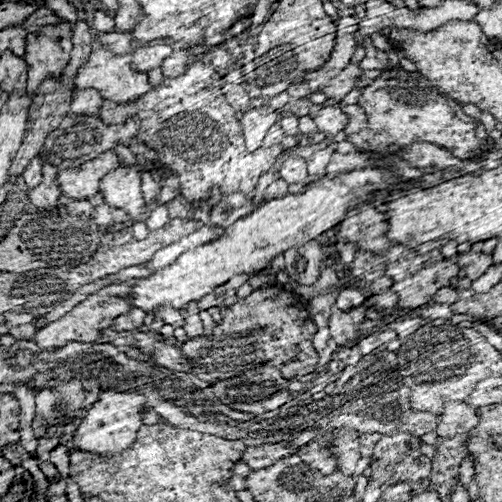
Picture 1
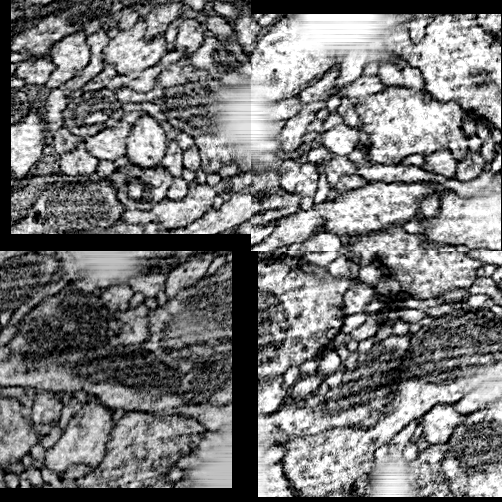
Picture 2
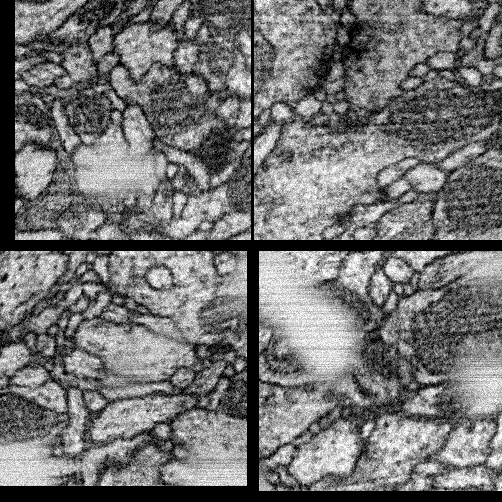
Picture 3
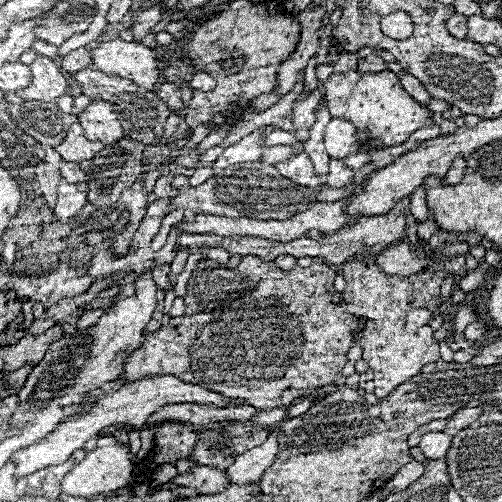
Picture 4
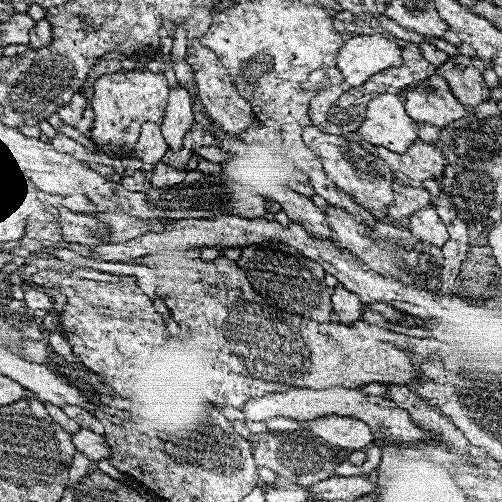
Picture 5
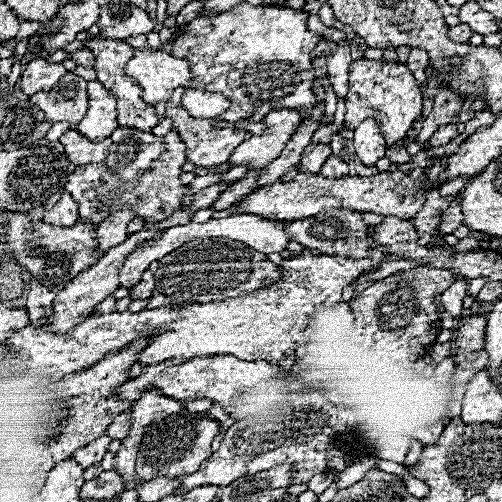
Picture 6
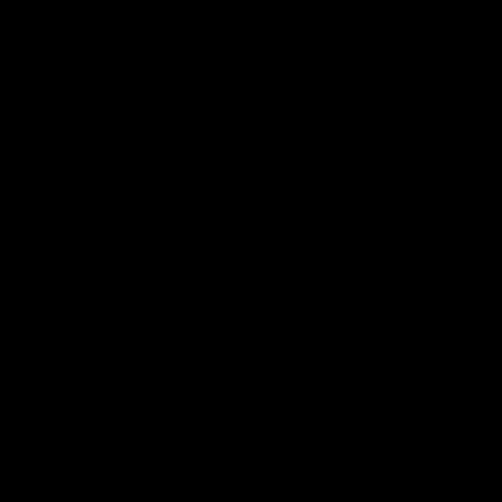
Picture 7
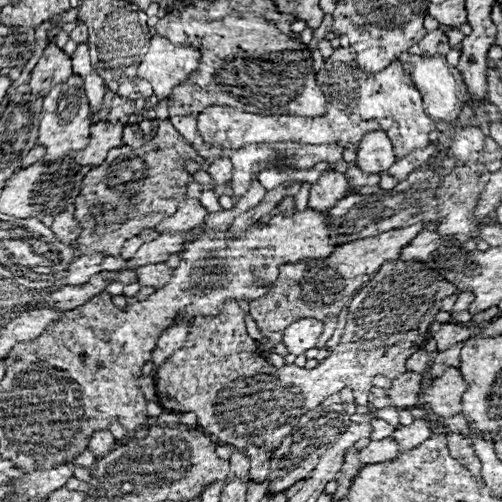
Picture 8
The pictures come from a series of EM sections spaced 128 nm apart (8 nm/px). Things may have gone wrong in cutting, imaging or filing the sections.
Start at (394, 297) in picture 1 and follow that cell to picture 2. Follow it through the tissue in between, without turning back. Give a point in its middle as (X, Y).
(339, 269)

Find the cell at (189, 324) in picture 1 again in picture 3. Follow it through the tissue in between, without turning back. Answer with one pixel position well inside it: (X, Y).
(439, 273)

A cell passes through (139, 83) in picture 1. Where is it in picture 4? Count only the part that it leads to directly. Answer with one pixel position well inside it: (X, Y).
(133, 62)

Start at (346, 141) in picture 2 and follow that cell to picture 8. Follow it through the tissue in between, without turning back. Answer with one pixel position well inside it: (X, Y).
(375, 155)

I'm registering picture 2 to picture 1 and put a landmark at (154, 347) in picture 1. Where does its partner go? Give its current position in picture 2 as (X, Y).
(138, 329)

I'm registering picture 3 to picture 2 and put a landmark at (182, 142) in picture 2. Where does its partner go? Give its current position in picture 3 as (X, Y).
(169, 153)

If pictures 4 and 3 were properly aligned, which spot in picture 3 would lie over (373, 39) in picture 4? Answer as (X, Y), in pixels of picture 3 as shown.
(135, 289)

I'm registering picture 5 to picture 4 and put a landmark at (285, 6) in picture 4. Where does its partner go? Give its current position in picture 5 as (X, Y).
(211, 8)

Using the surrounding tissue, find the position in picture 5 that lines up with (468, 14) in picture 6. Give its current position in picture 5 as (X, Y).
(37, 24)

